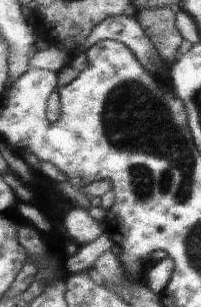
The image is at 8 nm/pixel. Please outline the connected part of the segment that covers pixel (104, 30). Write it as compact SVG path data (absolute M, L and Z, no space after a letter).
M135 16L109 17L109 20L101 22L98 26L99 28L90 32L81 46L77 46L75 53L85 52L97 41L111 39L128 46L144 67L152 66L152 57L157 57L158 52Z

